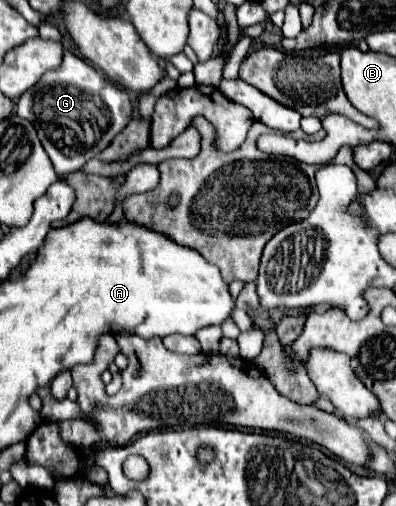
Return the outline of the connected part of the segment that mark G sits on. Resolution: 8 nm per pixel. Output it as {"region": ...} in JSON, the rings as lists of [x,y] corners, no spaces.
{"region":[[[65,51],[57,71],[45,73],[37,85],[25,91],[17,103],[17,115],[29,119],[53,163],[57,175],[79,171],[83,163],[97,157],[131,121],[133,105],[123,87],[111,83],[81,57]]]}

